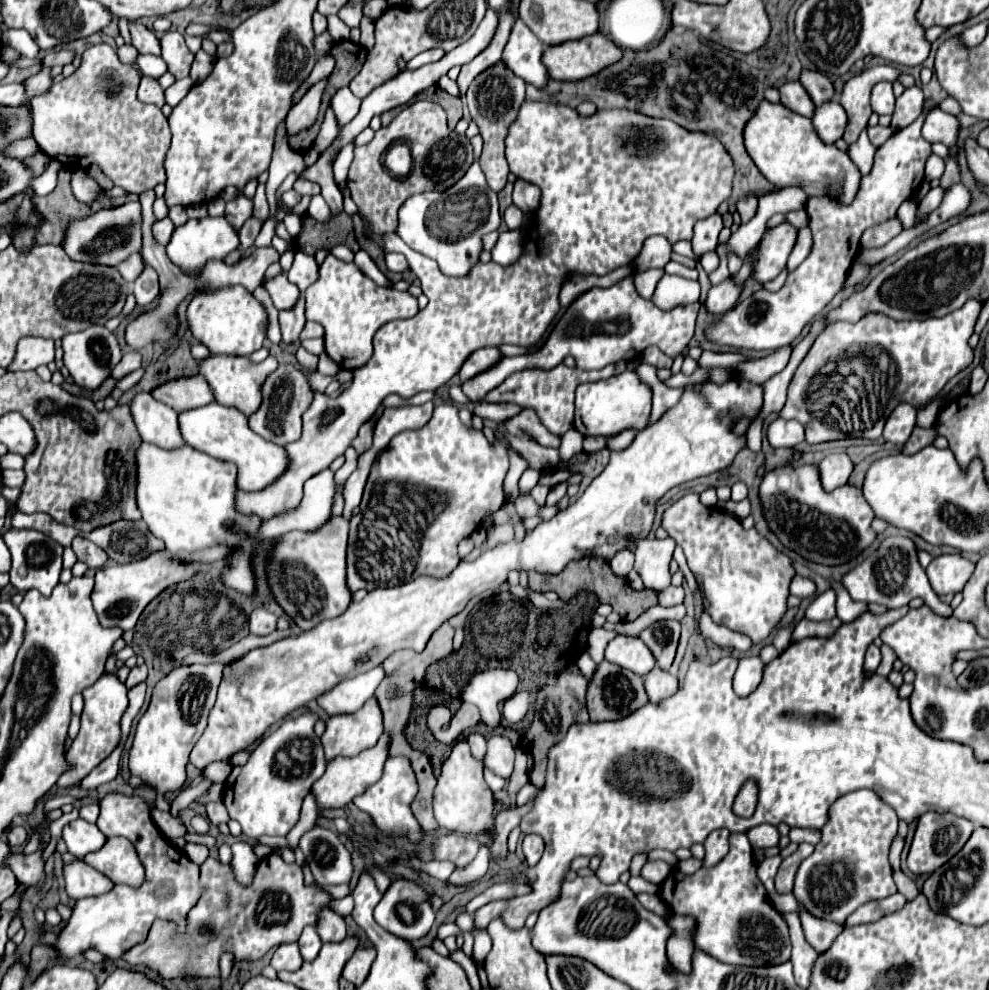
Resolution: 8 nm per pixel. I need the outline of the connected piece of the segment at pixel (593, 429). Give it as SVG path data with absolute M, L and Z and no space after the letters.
M625 370L615 374L607 380L581 384L575 394L575 424L573 428L579 430L585 437L607 436L617 434L627 428L641 430L647 426L647 418L651 412L651 390L643 382L639 382L633 370Z

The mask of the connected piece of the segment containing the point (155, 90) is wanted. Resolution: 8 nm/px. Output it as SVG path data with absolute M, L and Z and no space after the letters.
M147 76L141 78L141 86L139 86L139 92L137 92L137 98L143 104L155 104L159 108L165 104L163 88L159 86L159 82L155 78L147 78Z

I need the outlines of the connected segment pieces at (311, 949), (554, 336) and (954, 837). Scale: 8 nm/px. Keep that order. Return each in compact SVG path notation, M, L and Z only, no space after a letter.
M307 926L303 930L303 934L301 934L301 938L299 938L297 944L301 948L301 956L303 956L305 962L315 960L317 954L319 954L319 950L321 950L321 946L323 946L323 942L321 942L321 938L319 938L319 934L317 934L317 930L313 926Z
M661 236L647 238L637 258L629 264L631 266L629 276L625 276L611 288L599 288L599 294L597 288L591 288L581 296L577 296L569 304L569 308L565 308L565 312L561 314L561 318L557 320L557 324L553 326L551 334L547 336L541 348L523 356L499 360L495 366L491 366L491 370L483 370L483 374L465 380L463 392L469 396L471 402L483 402L487 392L495 390L495 386L499 386L511 374L531 368L551 370L559 366L567 356L573 356L577 360L577 368L581 370L599 370L605 368L607 364L615 364L629 358L637 360L643 354L643 350L649 346L657 346L669 358L677 358L693 338L695 320L701 304L695 302L687 306L677 306L671 312L663 312L651 300L645 300L635 288L637 272L645 272L651 268L665 268L669 256L671 256L671 244L667 242L667 238Z
M927 812L919 818L917 830L915 830L915 838L907 856L907 866L913 874L921 876L921 874L933 874L939 866L943 866L945 862L949 862L959 850L961 846L969 840L973 832L973 822L953 816L953 814L937 814L937 812Z

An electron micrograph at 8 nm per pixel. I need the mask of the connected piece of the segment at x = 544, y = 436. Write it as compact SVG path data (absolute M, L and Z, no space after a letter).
M525 408L519 416L511 418L505 422L507 430L511 434L517 434L517 432L529 432L537 442L541 442L543 446L553 446L553 448L559 448L561 444L561 438L551 434L541 422L539 422L539 416L531 410L531 408Z

